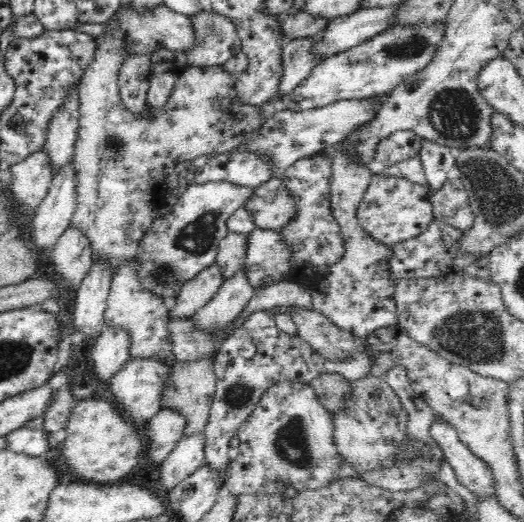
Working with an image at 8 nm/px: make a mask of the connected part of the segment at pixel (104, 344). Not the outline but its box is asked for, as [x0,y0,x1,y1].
[91,327,130,383]

